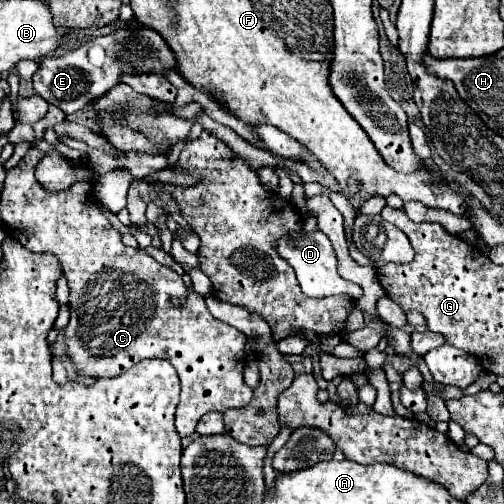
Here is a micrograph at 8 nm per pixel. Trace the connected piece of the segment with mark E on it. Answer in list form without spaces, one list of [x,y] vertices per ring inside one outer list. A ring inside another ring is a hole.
[[[133,19],[125,21],[123,27],[111,31],[109,35],[95,37],[81,45],[75,51],[69,51],[61,57],[45,57],[39,65],[39,71],[33,75],[33,85],[37,95],[45,101],[57,105],[65,113],[75,113],[89,105],[89,101],[105,95],[113,85],[119,83],[121,75],[139,75],[139,73],[157,73],[165,75],[171,69],[177,69],[177,59],[165,39],[137,23],[137,29],[131,27]]]

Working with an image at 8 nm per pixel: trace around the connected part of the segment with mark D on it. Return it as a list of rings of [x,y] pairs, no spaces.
[[[291,231],[281,237],[277,251],[295,269],[297,279],[301,281],[299,283],[301,291],[307,297],[329,297],[329,295],[345,293],[345,295],[353,297],[355,301],[361,299],[363,289],[357,283],[349,283],[347,279],[341,279],[341,275],[337,271],[337,257],[333,253],[333,245],[329,243],[329,237],[325,237],[325,233],[321,233],[321,231],[313,231],[313,233]]]

